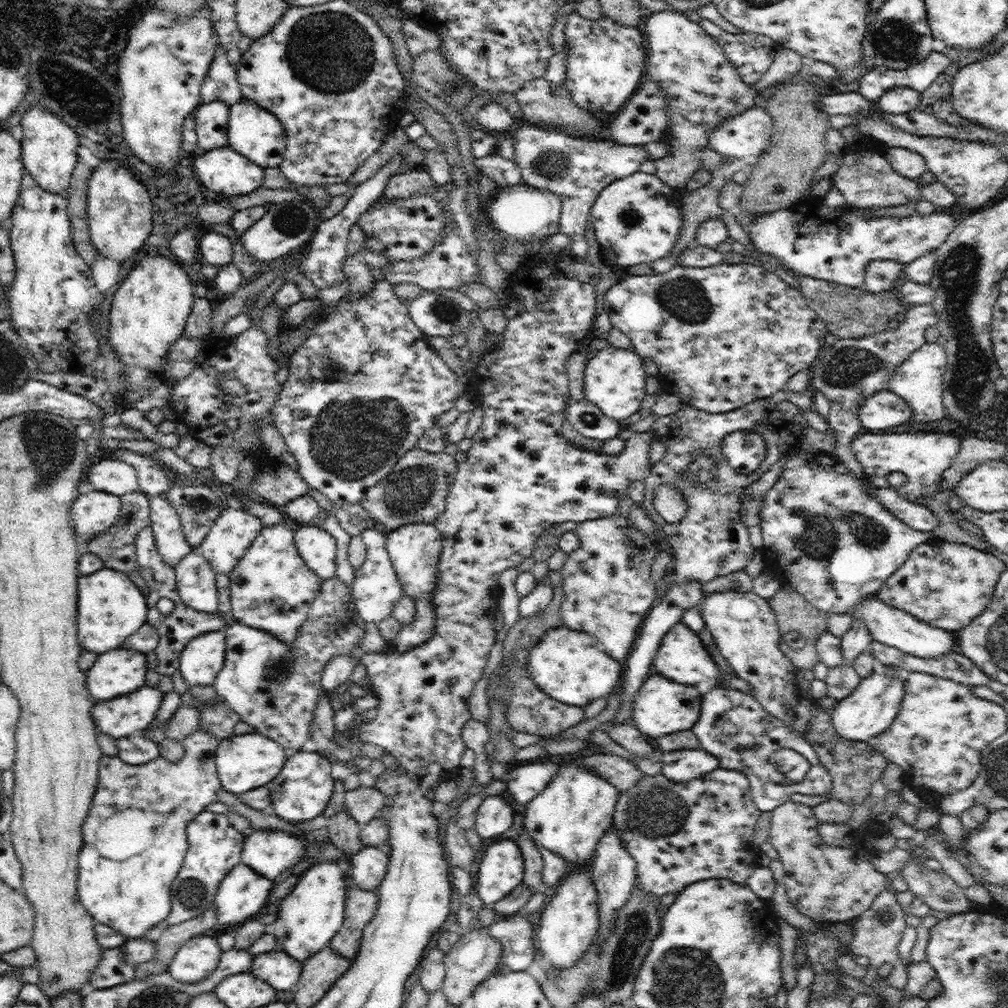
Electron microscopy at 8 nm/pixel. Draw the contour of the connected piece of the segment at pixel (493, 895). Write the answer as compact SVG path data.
M516 839L502 840L498 844L488 846L488 850L484 852L482 864L478 868L479 874L477 874L478 881L476 882L478 896L485 907L492 909L496 902L523 883L524 867L523 855Z

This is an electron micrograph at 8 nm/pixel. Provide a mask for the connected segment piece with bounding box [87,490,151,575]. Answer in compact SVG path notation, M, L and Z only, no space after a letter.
M140 490L130 492L121 497L122 506L115 524L103 534L97 534L87 541L88 551L103 560L104 566L126 575L138 571L137 550L135 540L137 534L151 524L148 495Z

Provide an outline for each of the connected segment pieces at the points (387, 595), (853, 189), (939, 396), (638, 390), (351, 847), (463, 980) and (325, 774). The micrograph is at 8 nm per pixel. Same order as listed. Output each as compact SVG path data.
M371 524L360 534L367 546L367 557L362 563L362 566L354 572L351 593L352 600L356 605L357 614L360 615L362 620L365 620L366 623L371 622L378 624L390 618L396 602L400 600L400 597L404 593L386 548L386 534L387 531L383 527L373 527Z
M871 151L862 154L844 154L843 161L838 170L830 176L833 185L838 189L850 206L860 209L898 206L923 199L921 186L916 180L898 174L886 160L884 154L872 154Z
M925 342L894 371L889 382L889 390L904 399L913 410L911 422L905 422L905 424L913 426L913 424L920 424L920 422L936 422L936 420L941 420L947 415L943 397L943 377L946 366L945 348L937 343Z
M608 346L593 351L584 372L585 398L598 406L606 416L622 422L640 410L640 404L647 393L646 376L648 375L644 370L642 357L634 349Z
M346 810L334 814L327 822L330 842L340 850L344 850L348 859L365 848L360 840L361 829L362 827L350 817Z
M474 928L471 931L462 932L459 941L445 954L445 979L441 989L444 991L450 1007L461 1004L473 995L474 989L482 981L485 981L495 968L502 956L502 945L487 933L486 928Z
M296 751L288 754L286 762L267 786L272 806L269 812L291 822L312 820L322 815L334 792L335 780L331 776L331 763L320 752Z

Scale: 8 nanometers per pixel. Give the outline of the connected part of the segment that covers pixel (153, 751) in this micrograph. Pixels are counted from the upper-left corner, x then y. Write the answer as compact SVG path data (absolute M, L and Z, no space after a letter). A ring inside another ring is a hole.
M140 734L118 738L116 744L117 757L128 764L140 765L160 756L159 745L150 739L145 739Z

